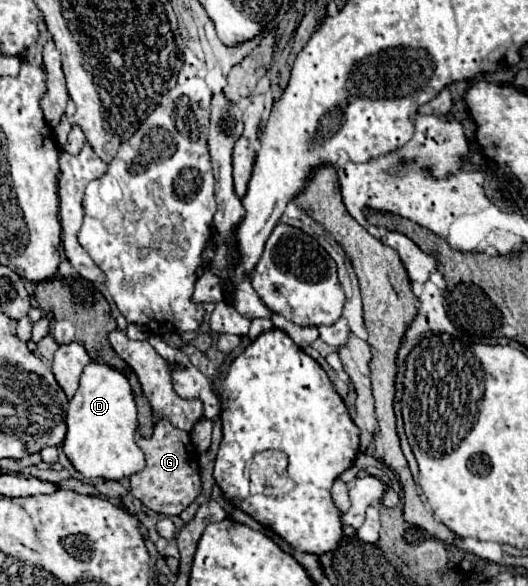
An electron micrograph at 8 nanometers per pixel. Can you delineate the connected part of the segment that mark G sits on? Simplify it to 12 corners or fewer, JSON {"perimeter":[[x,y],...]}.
{"perimeter":[[167,419],[137,439],[145,469],[131,493],[151,511],[181,515],[199,495],[197,453]]}

